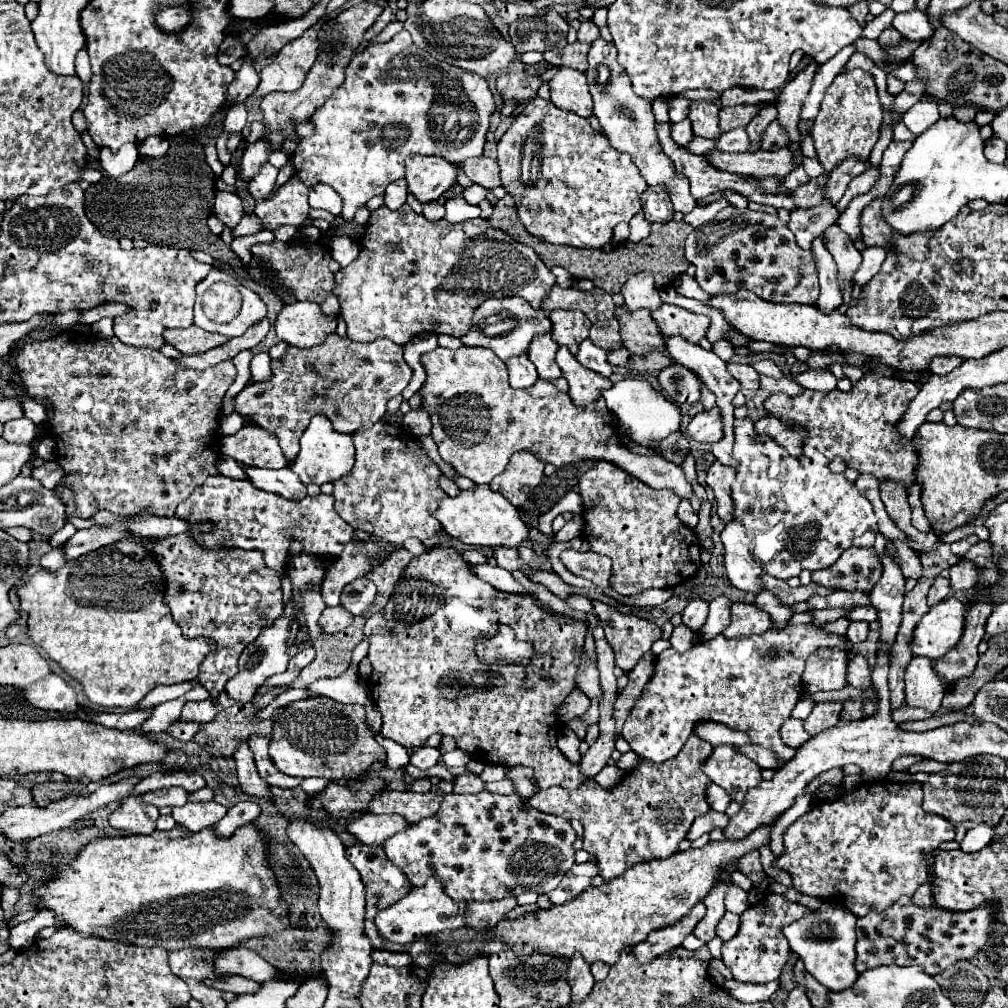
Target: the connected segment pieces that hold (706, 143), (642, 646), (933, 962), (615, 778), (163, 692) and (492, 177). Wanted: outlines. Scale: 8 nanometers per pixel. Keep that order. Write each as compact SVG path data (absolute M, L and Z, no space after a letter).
M695 138L691 144L689 144L689 152L695 152L695 154L705 154L705 152L709 152L709 150L713 150L715 148L715 144L717 144L717 140L713 138L713 140L709 140L709 138Z
M591 600L591 604L603 622L605 638L615 652L615 664L623 670L633 670L643 654L651 650L653 642L661 638L661 628L651 620L621 614L601 600Z
M901 896L895 904L891 904L883 912L869 910L869 914L857 918L857 946L855 946L857 972L865 972L865 970L871 970L871 968L883 966L883 964L897 964L897 966L923 966L925 972L929 972L931 976L937 976L961 960L973 960L981 950L987 948L993 914L995 914L993 906L995 904L985 904L975 910L953 912L953 910L945 910L939 906L923 908L923 906L915 904L913 896Z
M613 764L613 766L605 766L605 768L595 776L595 780L599 782L599 786L611 790L611 788L617 786L617 782L619 782L623 776L625 776L625 772L621 772L621 770Z
M187 680L187 682L181 682L181 684L173 684L173 686L157 686L139 702L137 708L145 710L145 708L153 708L153 706L165 702L165 700L175 700L175 698L187 694L195 684L197 684L197 680Z
M487 156L481 158L469 158L461 164L463 172L473 180L473 184L485 186L485 188L495 188L501 186L499 180L499 164Z

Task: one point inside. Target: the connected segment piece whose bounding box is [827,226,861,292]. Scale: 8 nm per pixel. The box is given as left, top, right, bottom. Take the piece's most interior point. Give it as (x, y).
(846, 256)

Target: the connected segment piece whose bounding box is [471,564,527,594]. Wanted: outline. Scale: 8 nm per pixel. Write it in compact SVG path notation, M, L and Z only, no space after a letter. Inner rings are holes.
M479 564L479 566L473 566L471 570L473 570L481 580L489 582L491 586L495 586L495 588L501 590L501 592L511 592L511 594L527 592L519 582L515 582L515 578L511 576L509 570L503 570L503 568L499 568L499 566Z

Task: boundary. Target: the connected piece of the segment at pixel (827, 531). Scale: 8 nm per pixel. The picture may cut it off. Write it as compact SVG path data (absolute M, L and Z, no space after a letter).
M749 418L735 420L733 458L739 460L737 476L731 486L731 496L735 502L733 518L741 520L745 530L751 534L753 557L769 576L787 580L791 576L799 576L803 568L823 570L829 568L845 550L853 546L871 548L875 544L877 518L873 506L863 494L859 494L855 484L845 480L845 474L831 472L827 464L821 464L819 460L789 456L785 448L769 440L769 436L755 434Z

